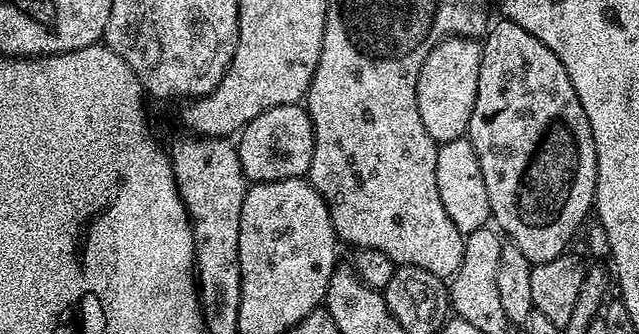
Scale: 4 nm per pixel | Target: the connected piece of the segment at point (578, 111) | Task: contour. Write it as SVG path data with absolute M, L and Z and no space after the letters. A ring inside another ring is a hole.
M499 20L499 23L492 25L488 29L481 42L483 55L481 56L481 68L479 69L479 79L477 80L477 100L473 104L473 116L469 120L469 128L466 137L470 138L473 148L479 157L481 164L481 176L485 176L485 188L489 192L489 204L491 205L491 218L494 225L509 239L510 245L515 246L524 253L530 263L553 260L561 256L568 249L570 240L579 226L587 218L587 213L592 213L595 205L595 173L597 172L597 156L595 154L595 141L589 120L585 116L585 108L581 108L581 100L577 100L577 92L557 56L537 36L525 32L517 24L506 20Z

